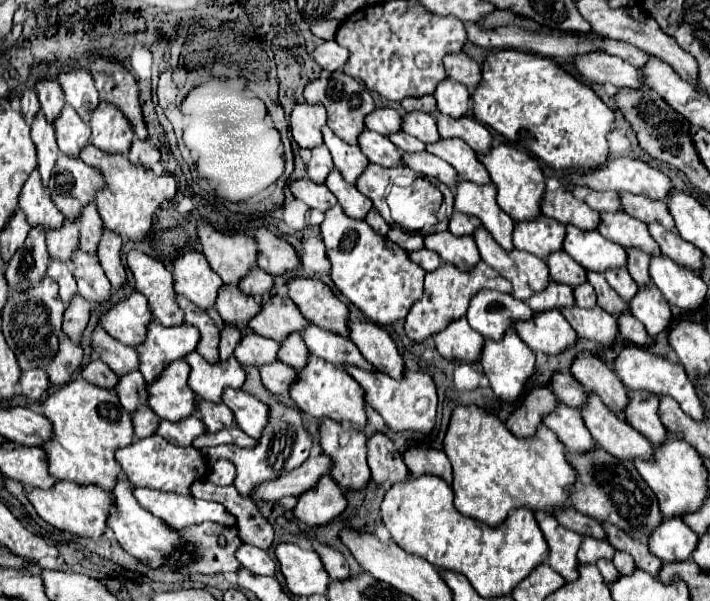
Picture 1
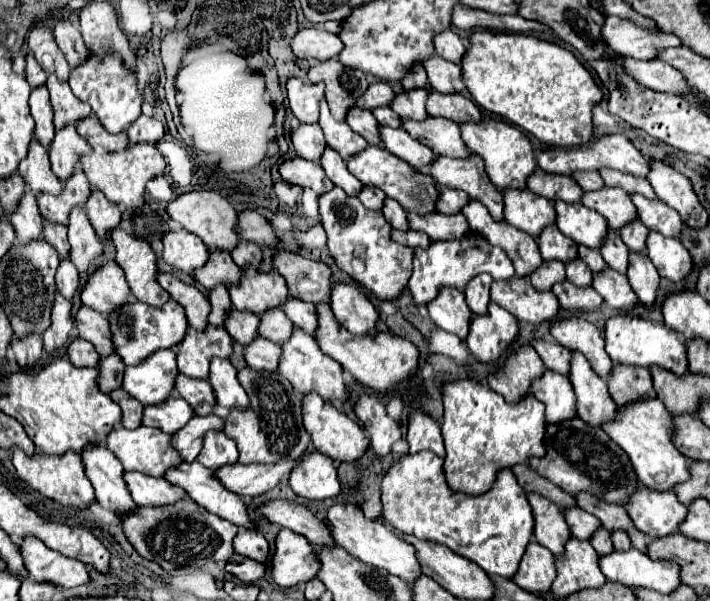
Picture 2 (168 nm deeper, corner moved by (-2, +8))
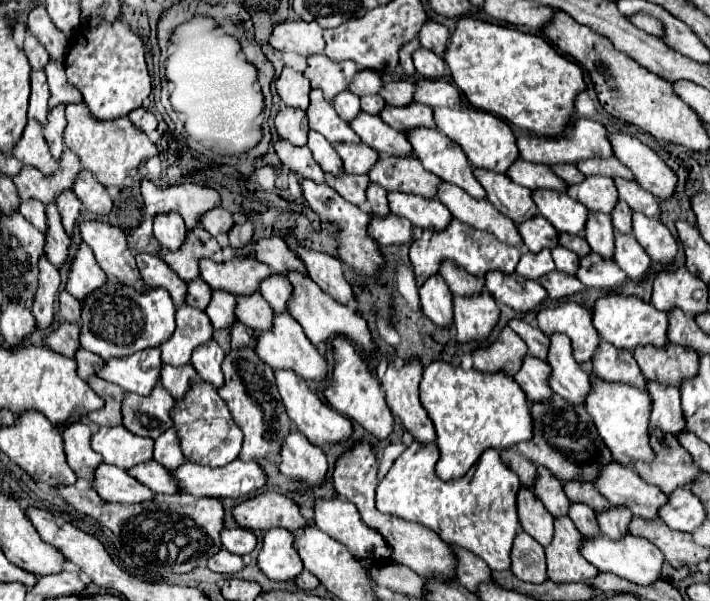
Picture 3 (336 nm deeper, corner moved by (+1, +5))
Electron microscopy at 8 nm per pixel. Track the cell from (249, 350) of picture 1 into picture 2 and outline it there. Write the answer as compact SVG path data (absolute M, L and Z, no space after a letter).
M231 309L223 323L223 327L229 331L229 335L241 345L251 343L259 335L257 325L259 325L257 315L249 313L249 311L237 311L237 309Z

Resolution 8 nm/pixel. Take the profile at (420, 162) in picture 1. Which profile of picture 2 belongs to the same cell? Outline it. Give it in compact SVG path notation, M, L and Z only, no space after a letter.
M379 125L379 135L381 135L381 143L387 151L391 151L395 157L407 161L413 169L427 173L435 155L433 151L419 143L417 139L413 139L411 135L407 135L407 131L403 129L391 129L391 127L381 127Z

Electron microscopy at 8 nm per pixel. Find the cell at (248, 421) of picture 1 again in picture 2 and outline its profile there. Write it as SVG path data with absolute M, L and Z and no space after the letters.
M211 359L209 383L213 387L217 405L223 407L249 407L249 397L237 381L237 371L229 359Z

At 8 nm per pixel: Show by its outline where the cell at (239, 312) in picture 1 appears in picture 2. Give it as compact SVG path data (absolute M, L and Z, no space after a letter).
M209 249L209 263L205 267L199 267L193 271L193 279L203 285L205 289L213 289L217 283L239 283L243 271L233 263L231 255L227 251Z

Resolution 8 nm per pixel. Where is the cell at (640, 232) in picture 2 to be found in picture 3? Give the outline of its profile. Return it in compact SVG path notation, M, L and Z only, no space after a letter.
M618 202L612 214L612 224L618 234L632 234L632 210L626 202Z

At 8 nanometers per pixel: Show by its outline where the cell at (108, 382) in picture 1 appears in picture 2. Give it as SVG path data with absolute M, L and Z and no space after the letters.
M75 337L69 343L67 355L69 355L69 361L77 367L97 367L97 361L99 361L99 355L97 355L93 343L89 343L81 337Z

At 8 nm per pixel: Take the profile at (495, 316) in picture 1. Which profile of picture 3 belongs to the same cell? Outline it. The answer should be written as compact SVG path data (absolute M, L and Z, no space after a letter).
M444 262L440 276L446 280L452 294L456 294L456 296L472 296L472 294L480 294L484 290L484 278L466 274L460 266L454 266L454 262Z

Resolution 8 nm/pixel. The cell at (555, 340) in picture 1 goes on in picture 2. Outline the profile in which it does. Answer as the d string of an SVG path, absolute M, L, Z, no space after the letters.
M517 275L493 281L491 301L499 303L525 323L553 321L559 313L559 301L551 291L537 291L527 277Z

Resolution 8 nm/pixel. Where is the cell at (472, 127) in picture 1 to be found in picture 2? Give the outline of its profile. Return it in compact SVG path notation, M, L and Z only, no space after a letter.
M431 91L427 97L427 113L435 117L445 117L455 123L465 123L465 121L481 121L481 111L479 107L467 99L461 93L453 95L443 95L439 91Z

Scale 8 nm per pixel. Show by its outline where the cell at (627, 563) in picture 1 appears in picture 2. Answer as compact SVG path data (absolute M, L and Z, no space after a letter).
M611 531L611 539L613 539L613 547L617 551L629 551L631 549L631 539L625 531Z

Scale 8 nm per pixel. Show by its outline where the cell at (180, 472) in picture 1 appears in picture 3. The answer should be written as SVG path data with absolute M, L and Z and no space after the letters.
M112 426L100 428L100 432L92 436L92 448L104 456L106 464L130 470L136 464L152 460L154 440L136 436L124 426Z

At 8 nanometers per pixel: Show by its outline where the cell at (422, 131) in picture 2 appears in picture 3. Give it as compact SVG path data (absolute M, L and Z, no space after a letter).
M410 104L410 106L406 106L406 110L402 110L398 106L384 106L380 118L398 132L408 132L414 128L436 130L434 110L430 106L422 106L422 104Z

